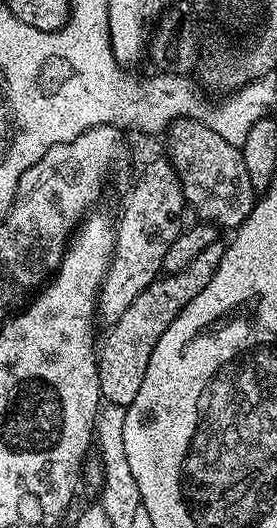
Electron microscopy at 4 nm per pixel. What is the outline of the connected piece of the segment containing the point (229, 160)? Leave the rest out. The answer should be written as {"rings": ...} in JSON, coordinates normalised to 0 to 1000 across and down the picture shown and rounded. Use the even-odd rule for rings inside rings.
{"rings":[[[632,225],[599,242],[599,288],[639,333],[653,341],[661,381],[718,407],[740,422],[827,436],[856,434],[892,417],[917,396],[928,362],[895,335],[892,314],[870,278],[812,275],[794,254],[715,227]],[[801,284],[816,286],[816,303],[801,303]]]}

